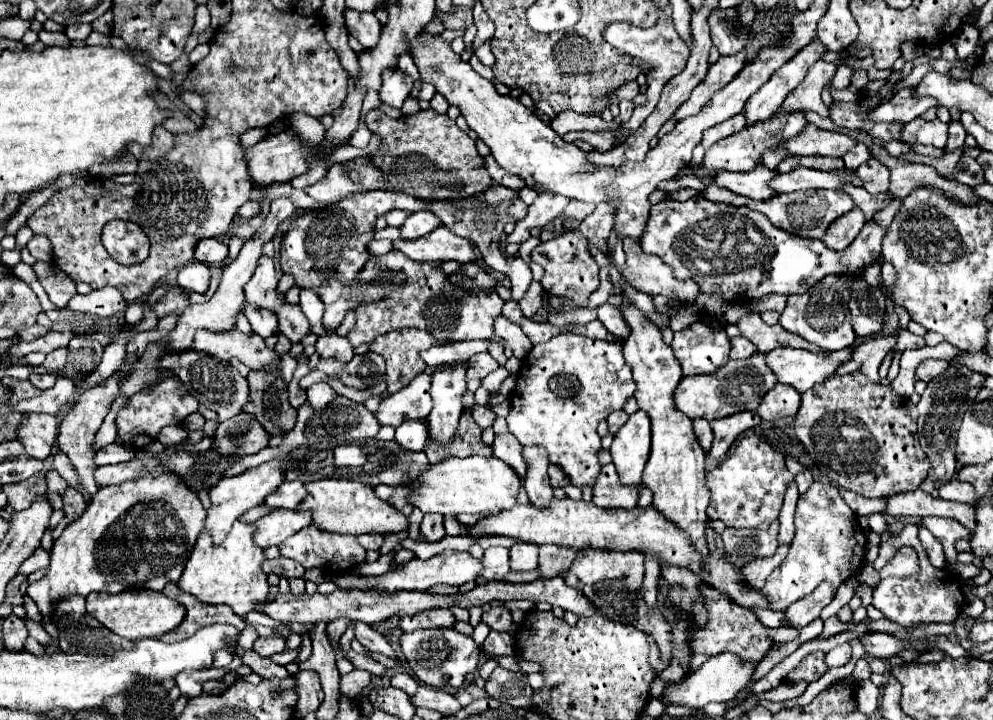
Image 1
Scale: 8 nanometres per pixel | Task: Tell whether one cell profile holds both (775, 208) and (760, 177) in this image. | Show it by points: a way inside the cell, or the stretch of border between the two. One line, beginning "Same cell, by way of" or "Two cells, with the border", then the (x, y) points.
Two cells, with the border (722, 187), (725, 187), (725, 190), (730, 190), (733, 194), (745, 195), (758, 201), (769, 201), (772, 197), (775, 197)

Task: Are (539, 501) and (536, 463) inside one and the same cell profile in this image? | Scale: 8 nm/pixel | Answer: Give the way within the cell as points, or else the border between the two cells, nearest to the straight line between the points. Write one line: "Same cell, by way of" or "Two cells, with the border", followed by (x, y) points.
Same cell, by way of (543, 493)

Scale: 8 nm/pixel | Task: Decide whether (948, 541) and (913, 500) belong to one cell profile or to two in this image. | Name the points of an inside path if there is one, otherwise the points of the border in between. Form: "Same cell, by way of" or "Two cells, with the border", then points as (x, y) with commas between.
Two cells, with the border (921, 518), (936, 516), (957, 519), (972, 534)

